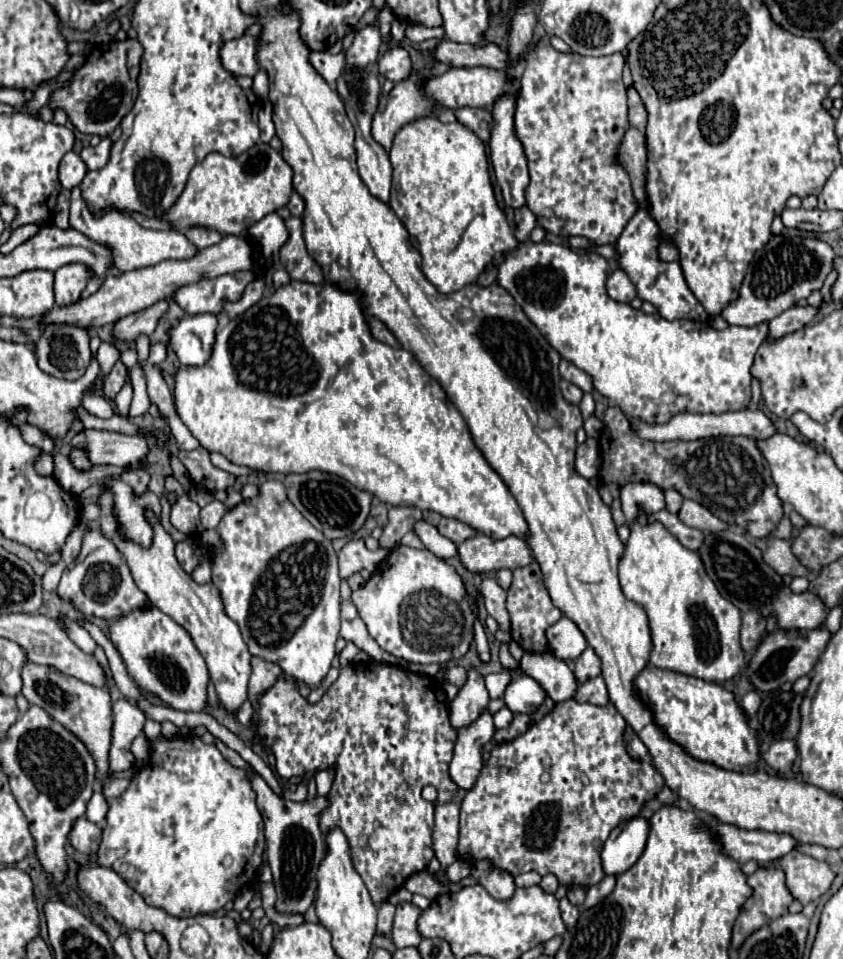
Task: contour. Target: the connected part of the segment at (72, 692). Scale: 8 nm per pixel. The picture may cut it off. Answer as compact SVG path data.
M26 661L22 667L22 695L32 703L42 707L50 717L70 729L80 741L86 743L90 753L96 759L98 777L106 779L108 769L108 749L110 749L110 729L112 729L112 701L106 689L88 685L76 677L64 675L52 667L40 667L32 661Z

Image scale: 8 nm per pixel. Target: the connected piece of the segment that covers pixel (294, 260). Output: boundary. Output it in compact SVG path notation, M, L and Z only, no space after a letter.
M290 216L285 220L285 225L289 231L288 243L280 249L278 261L284 269L290 273L292 279L302 281L302 283L312 283L312 285L322 285L322 271L316 265L316 261L308 255L304 239L302 239L302 219Z

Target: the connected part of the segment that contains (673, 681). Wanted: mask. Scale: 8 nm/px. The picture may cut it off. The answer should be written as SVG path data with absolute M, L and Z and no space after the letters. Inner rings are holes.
M650 665L636 675L634 691L642 703L650 705L654 723L690 757L722 769L756 771L756 733L750 729L734 695L720 685Z

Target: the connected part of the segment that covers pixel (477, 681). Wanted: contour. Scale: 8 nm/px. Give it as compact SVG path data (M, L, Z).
M470 669L466 685L450 701L452 727L460 731L460 727L468 727L468 723L474 723L480 717L480 711L488 707L488 701L490 701L490 695L484 687L484 677L474 669Z

